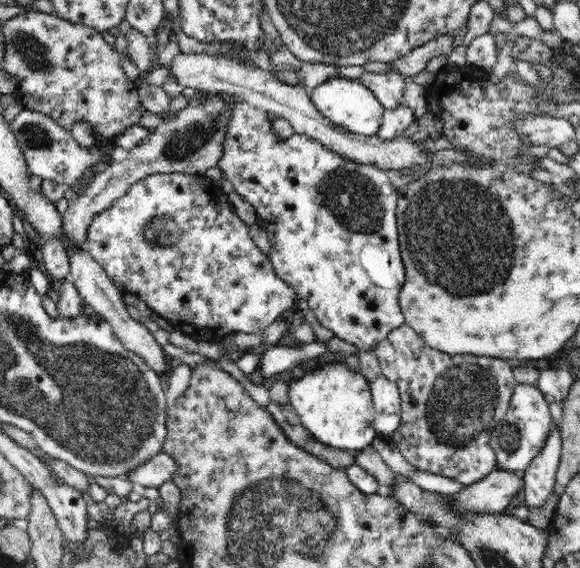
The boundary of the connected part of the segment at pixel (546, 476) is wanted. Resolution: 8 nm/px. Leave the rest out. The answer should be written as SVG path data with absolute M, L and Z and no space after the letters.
M553 423L550 436L532 464L522 472L525 504L529 508L540 508L548 502L554 490L555 476L561 459L561 429Z

